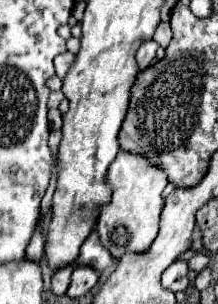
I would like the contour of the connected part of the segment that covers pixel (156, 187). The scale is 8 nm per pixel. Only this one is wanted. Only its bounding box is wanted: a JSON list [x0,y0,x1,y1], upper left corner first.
[96,151,168,261]

